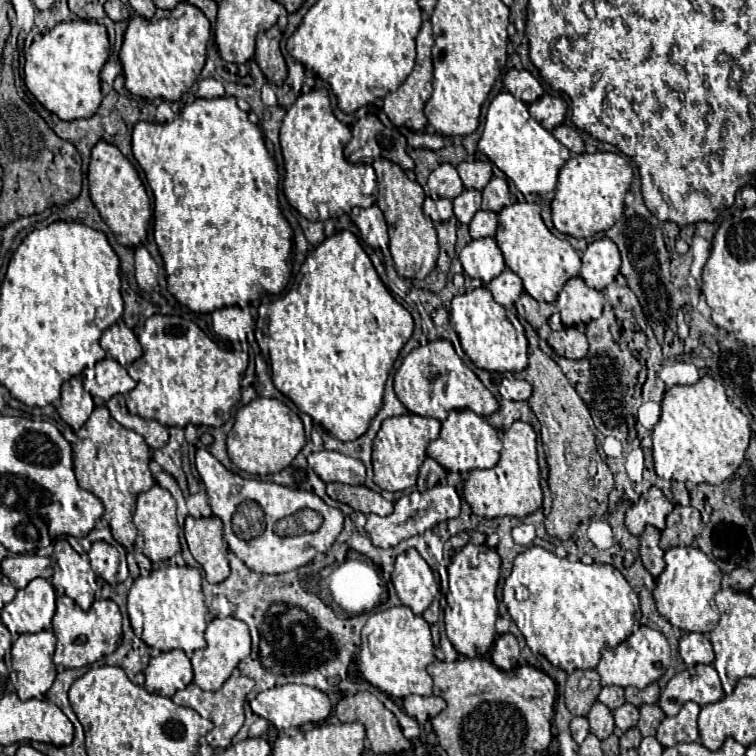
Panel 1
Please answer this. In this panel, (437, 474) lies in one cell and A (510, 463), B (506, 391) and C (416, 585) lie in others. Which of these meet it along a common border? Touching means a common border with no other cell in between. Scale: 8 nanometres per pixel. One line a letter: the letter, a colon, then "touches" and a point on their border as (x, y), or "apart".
A: apart
B: apart
C: apart

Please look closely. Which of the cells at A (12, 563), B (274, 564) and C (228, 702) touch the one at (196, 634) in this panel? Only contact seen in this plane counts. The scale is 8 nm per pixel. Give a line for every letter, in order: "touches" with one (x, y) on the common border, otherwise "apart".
A: apart
B: apart
C: apart

